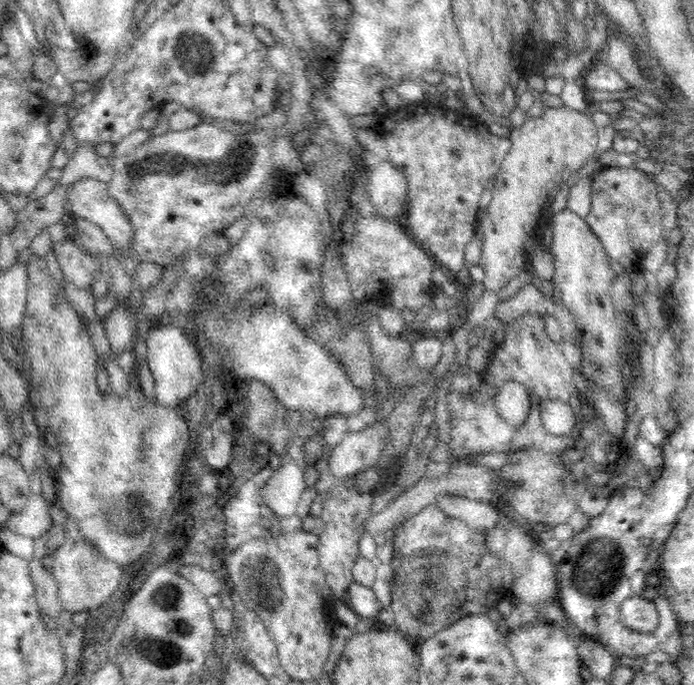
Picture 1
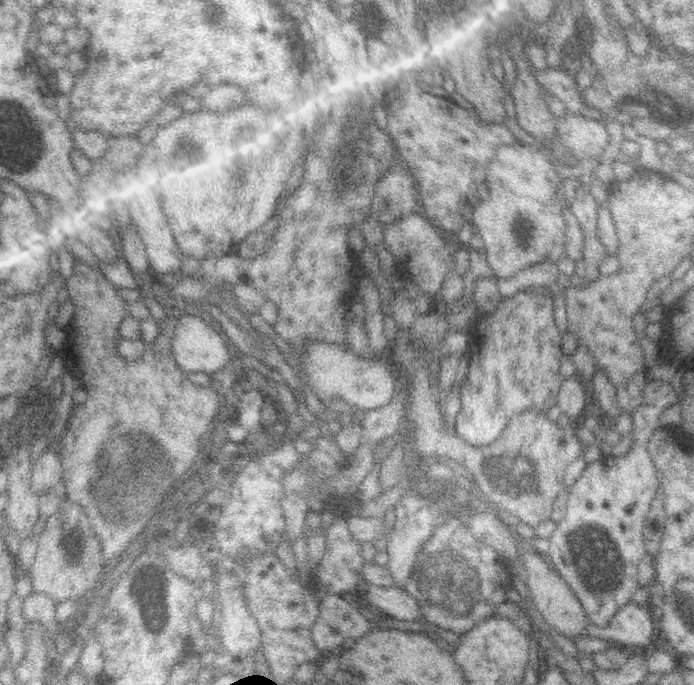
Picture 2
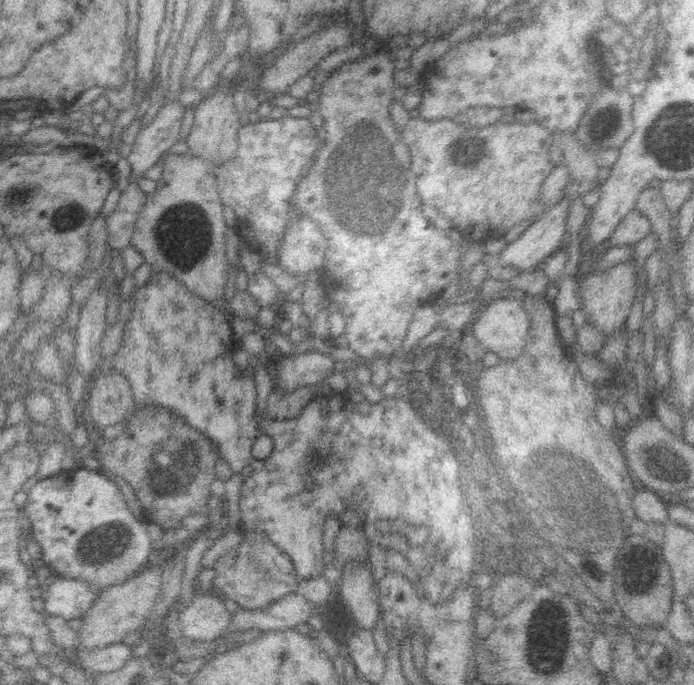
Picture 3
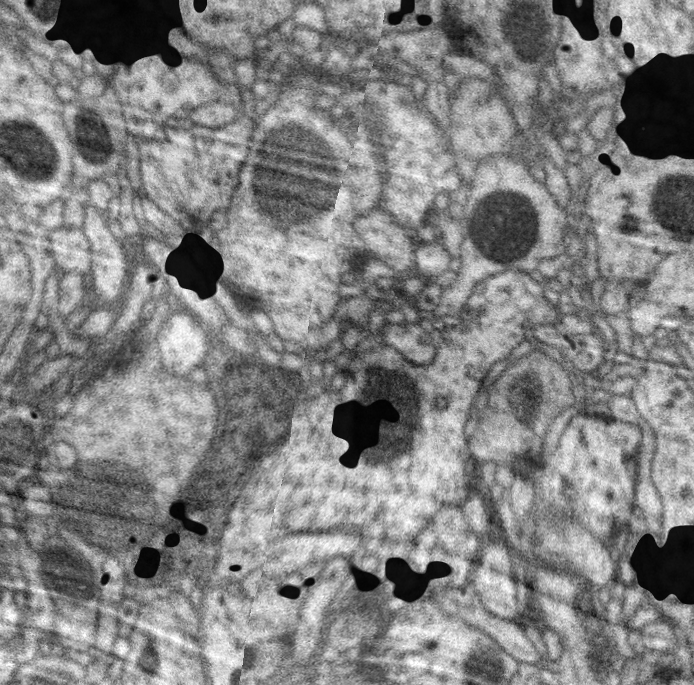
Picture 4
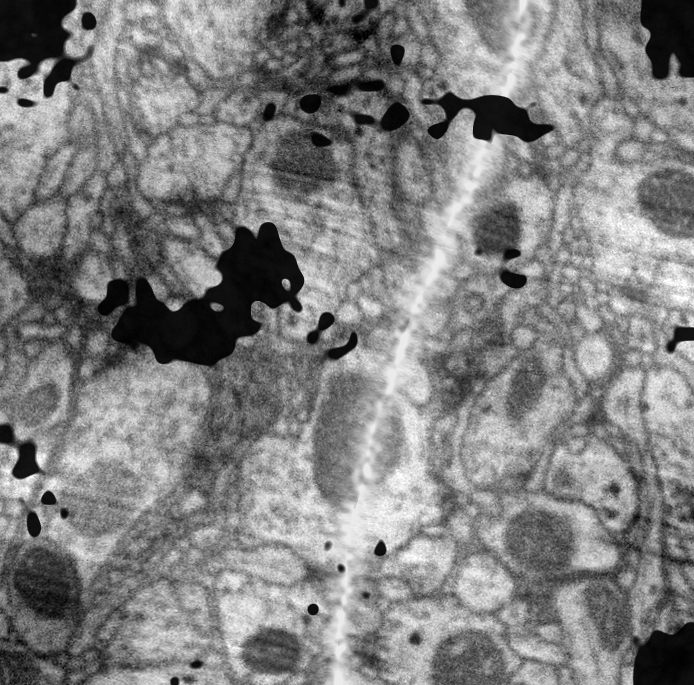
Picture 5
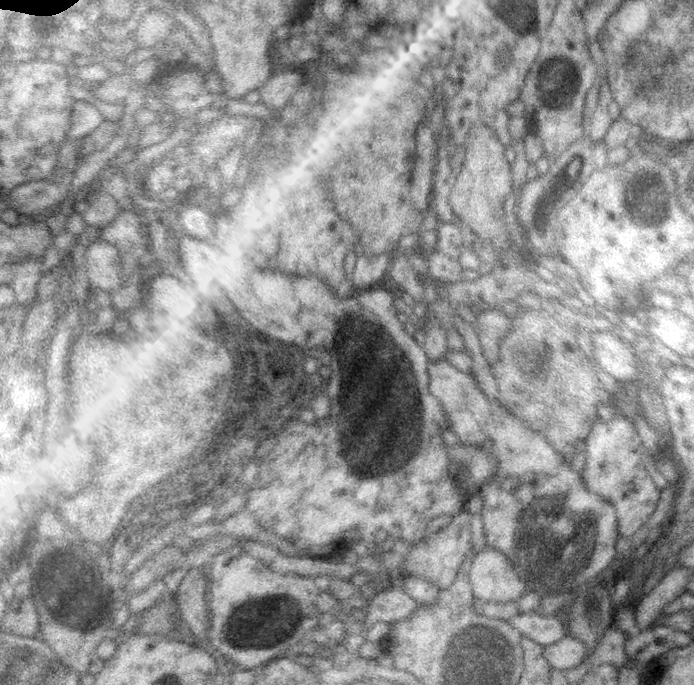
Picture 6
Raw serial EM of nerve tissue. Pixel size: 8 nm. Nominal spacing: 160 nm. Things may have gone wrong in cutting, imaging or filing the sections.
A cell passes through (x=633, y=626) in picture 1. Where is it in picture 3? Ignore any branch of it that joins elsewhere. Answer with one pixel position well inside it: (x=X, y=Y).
(x=68, y=599)

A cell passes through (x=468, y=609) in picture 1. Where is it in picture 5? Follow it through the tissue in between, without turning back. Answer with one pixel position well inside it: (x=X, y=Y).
(x=426, y=562)

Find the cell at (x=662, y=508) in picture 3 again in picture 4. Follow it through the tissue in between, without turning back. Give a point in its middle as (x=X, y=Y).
(x=36, y=501)

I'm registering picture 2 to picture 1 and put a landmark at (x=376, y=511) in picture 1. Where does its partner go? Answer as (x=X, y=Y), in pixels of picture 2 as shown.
(x=393, y=513)

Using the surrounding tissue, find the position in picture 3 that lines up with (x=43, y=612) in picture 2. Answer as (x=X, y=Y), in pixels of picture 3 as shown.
(x=667, y=623)

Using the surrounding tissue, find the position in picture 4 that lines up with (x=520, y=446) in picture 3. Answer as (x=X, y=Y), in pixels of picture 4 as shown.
(x=160, y=475)

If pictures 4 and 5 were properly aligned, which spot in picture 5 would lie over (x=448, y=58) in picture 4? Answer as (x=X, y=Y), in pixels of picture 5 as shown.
(x=435, y=58)

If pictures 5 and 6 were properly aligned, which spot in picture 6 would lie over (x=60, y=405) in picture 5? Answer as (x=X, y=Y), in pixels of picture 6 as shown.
(x=44, y=387)

